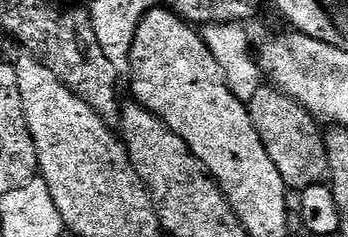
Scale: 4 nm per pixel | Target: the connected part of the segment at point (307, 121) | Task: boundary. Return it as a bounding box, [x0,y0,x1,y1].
[249,86,332,190]

